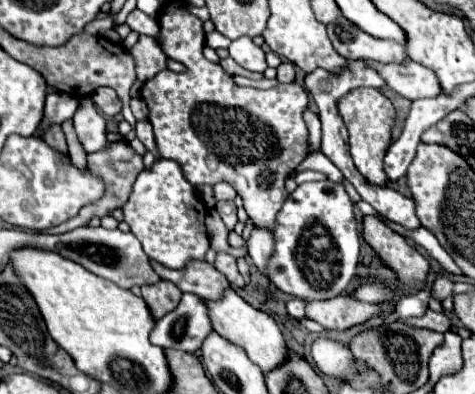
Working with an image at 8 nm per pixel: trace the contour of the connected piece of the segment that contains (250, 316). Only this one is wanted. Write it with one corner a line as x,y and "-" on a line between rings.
231,287
217,301
205,299
205,305
209,309
209,319
213,323
213,329
217,333
221,333
223,337
227,337
229,341
233,341
235,345
241,345
247,351
249,359
255,365
259,365
263,373
269,373
269,369
275,369
279,365
279,361
285,361
287,347
285,347
283,335
281,335
277,323
273,321
273,317
269,317
267,313
263,313
259,309
253,309

